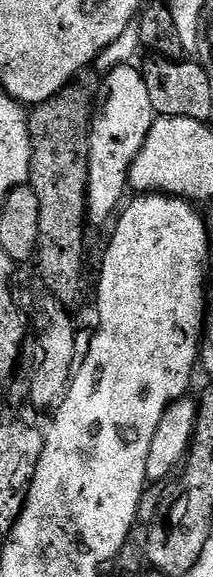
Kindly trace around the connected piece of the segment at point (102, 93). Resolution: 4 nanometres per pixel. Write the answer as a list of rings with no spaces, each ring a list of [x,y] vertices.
[[[134,64],[119,65],[102,78],[95,112],[91,119],[89,139],[87,220],[92,226],[103,225],[116,216],[124,200],[123,192],[128,192],[129,189],[131,168],[153,127],[156,116],[153,103],[149,103],[149,87],[145,87],[143,74]]]

